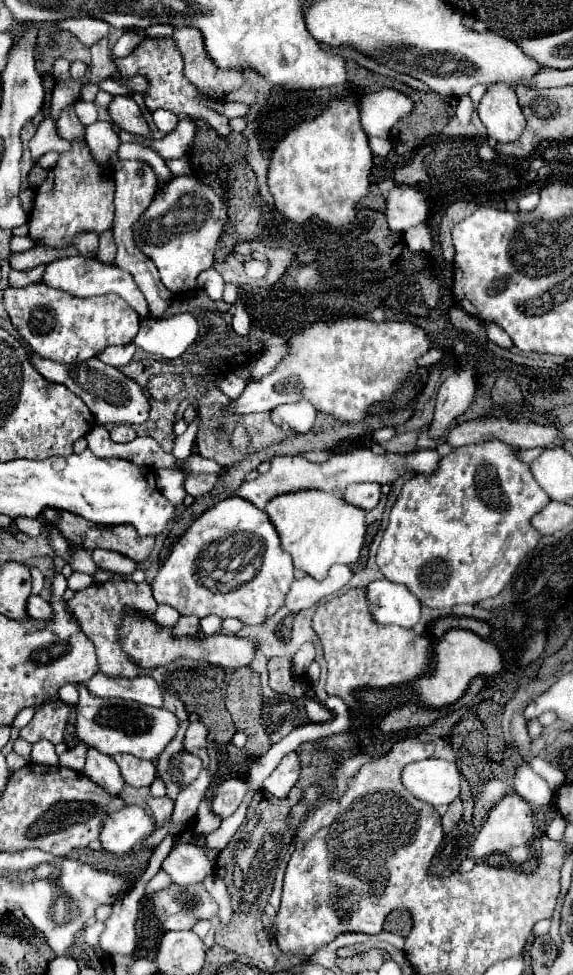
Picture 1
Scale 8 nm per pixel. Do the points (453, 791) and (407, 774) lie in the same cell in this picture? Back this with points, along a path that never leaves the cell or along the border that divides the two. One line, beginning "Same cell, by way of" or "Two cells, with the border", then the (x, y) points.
Same cell, by way of (452, 792)

